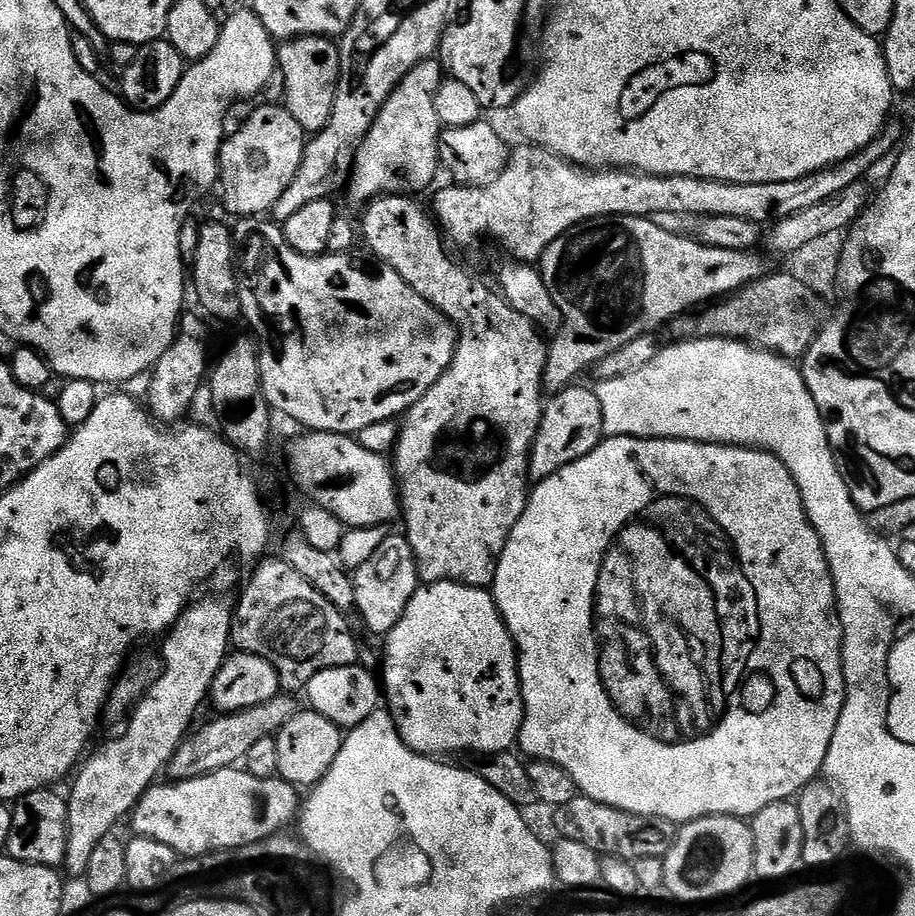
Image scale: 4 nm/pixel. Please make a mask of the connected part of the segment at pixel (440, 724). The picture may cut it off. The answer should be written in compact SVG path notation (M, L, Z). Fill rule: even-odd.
M438 580L425 583L417 587L416 593L410 598L402 618L387 633L388 645L384 648L384 680L382 676L382 688L386 693L386 704L390 709L390 715L396 722L396 729L400 731L400 737L410 745L415 752L425 754L444 754L440 752L507 752L519 741L520 727L524 721L524 703L522 702L522 690L520 689L520 661L516 650L516 644L508 633L508 627L500 616L496 600L492 597L488 588L475 588L469 584L459 584L453 580Z

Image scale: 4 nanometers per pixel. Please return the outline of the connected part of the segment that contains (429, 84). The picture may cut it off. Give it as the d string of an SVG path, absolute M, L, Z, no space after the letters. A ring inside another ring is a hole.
M429 58L423 60L421 64L416 64L405 74L400 80L400 85L394 89L388 95L388 101L381 106L380 112L376 115L376 120L372 124L372 128L364 136L360 142L359 148L354 153L354 159L352 162L352 170L350 173L350 179L346 185L346 193L348 192L348 200L352 204L360 204L359 206L367 205L369 202L385 195L385 194L420 194L416 192L424 192L432 183L436 180L436 171L441 171L442 165L440 162L440 133L442 131L442 125L438 118L437 112L434 110L434 98L438 94L438 86L440 81L445 79L446 73L439 61L436 58Z

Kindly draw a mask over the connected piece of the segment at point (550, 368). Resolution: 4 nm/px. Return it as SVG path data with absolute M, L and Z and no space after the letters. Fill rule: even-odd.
M599 216L596 220L575 224L544 251L538 269L559 319L564 319L564 329L557 334L556 341L551 341L544 367L544 383L549 389L569 387L575 376L582 375L587 368L588 371L595 369L600 360L622 350L639 336L655 333L655 328L670 323L675 316L699 304L707 305L717 298L727 297L773 271L767 260L769 257L759 256L759 251L711 248L701 244L699 239L687 240L676 232L667 232L660 224L663 223L647 216Z

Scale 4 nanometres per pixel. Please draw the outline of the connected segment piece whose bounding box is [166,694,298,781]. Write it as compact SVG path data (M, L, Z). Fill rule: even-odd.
M281 694L270 698L270 702L262 702L258 706L250 706L243 708L241 712L229 712L227 714L217 715L217 720L212 720L209 724L204 724L200 729L189 731L188 735L178 746L178 750L173 754L171 760L166 765L166 772L173 781L188 780L194 776L204 776L208 772L217 772L220 768L231 768L239 765L245 759L250 750L250 746L254 746L254 742L259 742L261 738L267 736L275 736L280 731L280 727L298 711L296 704L297 697L292 694Z

